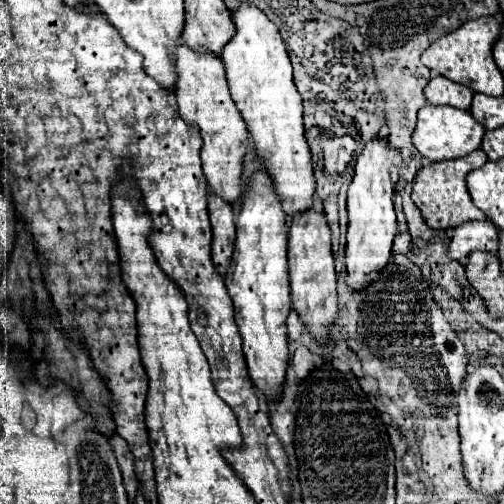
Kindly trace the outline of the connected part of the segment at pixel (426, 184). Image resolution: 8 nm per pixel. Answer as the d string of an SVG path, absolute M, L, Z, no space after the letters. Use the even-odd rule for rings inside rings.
M477 149L465 157L459 157L459 159L453 159L453 161L439 161L439 163L431 163L427 167L421 167L417 171L417 177L415 177L415 183L413 183L413 203L421 209L427 225L431 229L447 229L447 227L459 227L461 223L465 221L485 221L487 215L473 205L471 201L471 195L467 191L467 175L481 167L483 163L487 163L487 155Z

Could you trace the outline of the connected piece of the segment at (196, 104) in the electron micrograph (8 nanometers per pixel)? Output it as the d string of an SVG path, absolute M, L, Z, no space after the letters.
M179 43L175 47L175 73L177 73L177 83L175 83L175 99L177 99L177 109L179 115L187 123L199 125L203 147L201 147L201 163L203 163L203 173L207 177L209 187L221 195L225 201L233 203L241 197L241 171L243 171L243 155L249 151L249 131L247 125L235 107L229 89L227 89L227 79L225 79L225 67L221 59L205 47L201 49L191 49L185 43Z

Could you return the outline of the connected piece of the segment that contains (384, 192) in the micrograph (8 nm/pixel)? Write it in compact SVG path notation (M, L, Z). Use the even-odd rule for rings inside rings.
M373 137L365 143L363 153L355 163L355 175L347 191L347 283L349 287L361 287L365 281L375 281L381 267L387 265L391 255L393 237L397 233L397 219L393 211L393 191L395 191L395 171L403 165L401 153L389 145L387 139Z

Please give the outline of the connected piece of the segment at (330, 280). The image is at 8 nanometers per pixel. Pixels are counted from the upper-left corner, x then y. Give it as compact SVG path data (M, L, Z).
M309 207L307 211L295 213L289 227L289 281L291 281L291 301L293 309L299 313L301 321L309 327L309 333L323 341L329 333L329 323L337 315L337 273L335 259L331 251L331 229L323 211Z

